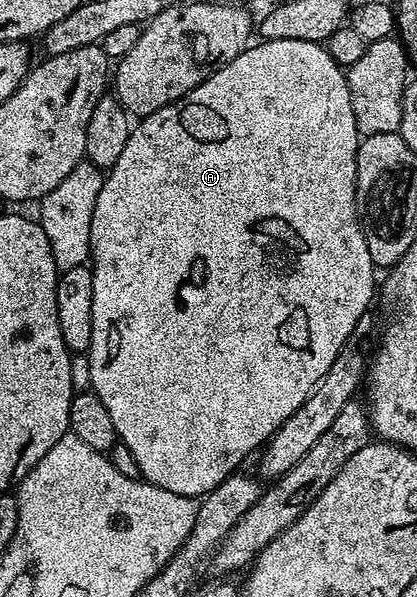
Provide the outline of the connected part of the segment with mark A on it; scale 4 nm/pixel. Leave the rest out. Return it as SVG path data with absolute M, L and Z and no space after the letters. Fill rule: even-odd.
M264 40L252 43L244 52L237 54L233 62L221 66L205 82L201 82L189 94L185 94L180 100L175 100L169 106L161 106L153 114L142 117L132 127L129 134L129 142L125 142L125 150L113 162L111 168L106 169L105 179L101 186L101 194L97 194L97 206L93 206L93 222L91 223L91 255L89 267L93 274L93 342L89 357L91 360L91 385L90 387L105 402L105 410L109 410L109 418L113 418L113 426L117 426L119 443L129 446L133 458L137 458L137 466L142 479L153 486L161 486L161 490L173 490L173 494L202 498L216 488L226 476L232 475L235 468L250 452L258 453L271 439L273 433L279 429L309 398L309 394L325 378L329 366L333 366L333 358L341 354L349 334L353 334L353 326L361 317L368 315L371 299L376 299L377 284L375 288L375 275L377 269L375 263L369 258L369 246L365 246L365 234L359 225L359 211L355 208L355 167L357 166L357 150L361 137L357 130L357 122L353 118L353 102L349 98L349 86L347 74L327 51L322 43L314 44L304 40Z

